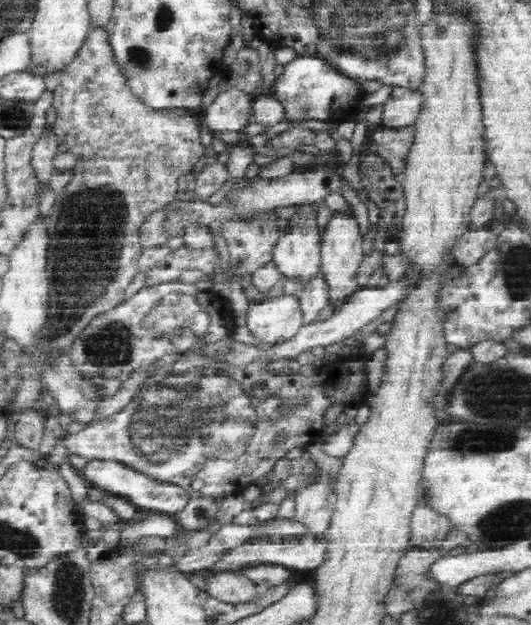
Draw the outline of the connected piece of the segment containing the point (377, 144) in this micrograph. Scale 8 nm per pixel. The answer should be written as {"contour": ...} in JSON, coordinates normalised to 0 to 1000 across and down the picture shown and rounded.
{"contour":[[[710,200],[695,205],[689,227],[693,238],[708,256],[727,258],[736,278],[755,290],[763,274],[763,251],[780,227],[783,202],[768,200],[757,205],[729,205]]]}

